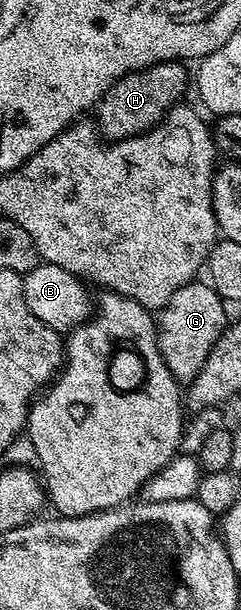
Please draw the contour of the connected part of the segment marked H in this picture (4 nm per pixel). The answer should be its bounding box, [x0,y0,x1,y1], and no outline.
[95,60,191,142]

